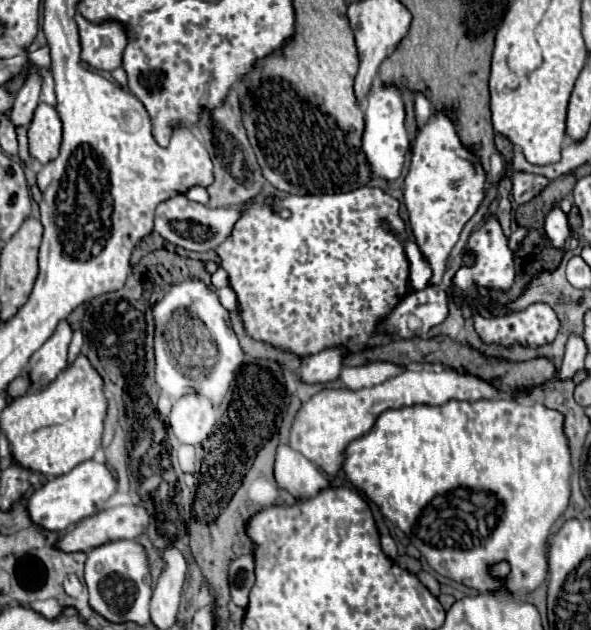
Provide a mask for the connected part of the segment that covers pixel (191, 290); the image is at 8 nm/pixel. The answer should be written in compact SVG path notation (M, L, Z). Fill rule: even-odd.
M195 276L171 286L153 308L155 320L155 382L169 398L181 398L185 392L197 392L219 404L227 394L235 370L243 364L243 350L233 332L229 312L221 306L217 294Z

